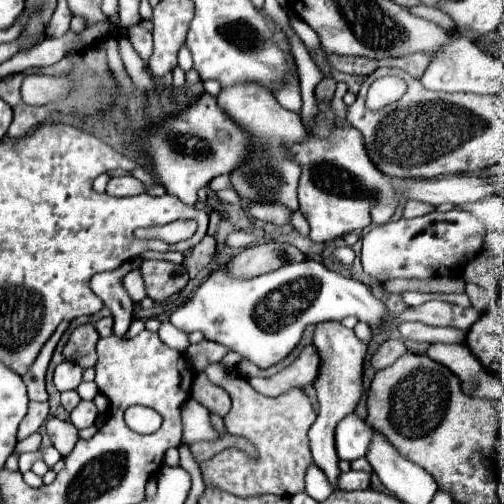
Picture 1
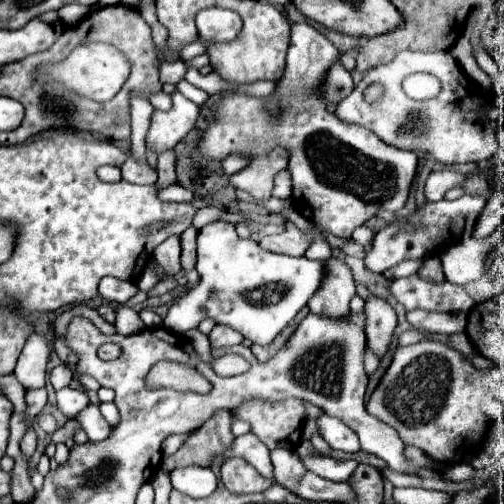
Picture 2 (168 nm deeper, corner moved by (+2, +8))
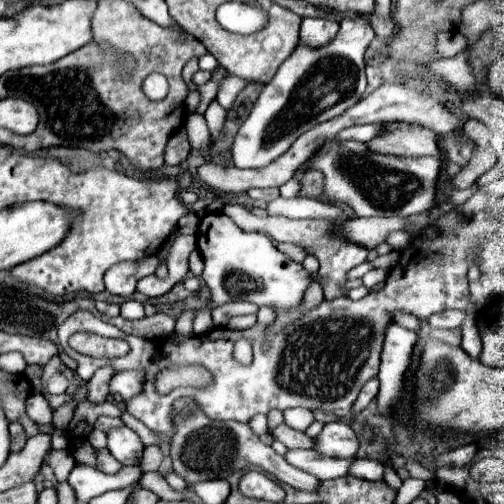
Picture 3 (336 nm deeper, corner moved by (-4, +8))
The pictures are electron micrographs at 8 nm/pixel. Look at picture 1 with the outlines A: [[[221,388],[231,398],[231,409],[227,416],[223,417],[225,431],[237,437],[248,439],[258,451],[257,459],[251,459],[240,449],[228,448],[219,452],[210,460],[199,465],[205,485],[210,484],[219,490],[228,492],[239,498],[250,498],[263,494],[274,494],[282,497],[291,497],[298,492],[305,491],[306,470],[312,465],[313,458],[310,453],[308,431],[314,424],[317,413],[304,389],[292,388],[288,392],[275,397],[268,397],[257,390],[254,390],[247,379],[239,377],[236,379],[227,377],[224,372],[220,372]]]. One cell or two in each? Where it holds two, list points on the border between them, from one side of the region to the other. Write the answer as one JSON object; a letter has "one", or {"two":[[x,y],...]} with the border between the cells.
{"A":"one"}

